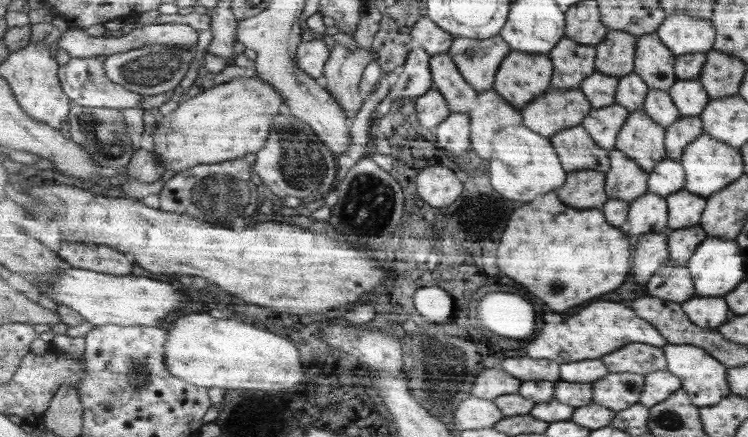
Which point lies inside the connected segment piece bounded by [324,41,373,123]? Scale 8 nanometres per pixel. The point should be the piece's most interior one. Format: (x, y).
(344, 69)

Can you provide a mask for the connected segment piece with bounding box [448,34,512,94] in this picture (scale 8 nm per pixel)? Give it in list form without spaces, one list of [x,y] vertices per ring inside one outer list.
[[[500,34],[493,38],[494,40],[454,37],[448,50],[462,78],[478,94],[493,88],[496,71],[512,50],[511,45]]]

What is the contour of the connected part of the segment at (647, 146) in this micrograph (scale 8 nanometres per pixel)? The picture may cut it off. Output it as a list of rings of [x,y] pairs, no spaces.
[[[642,111],[631,112],[615,141],[615,150],[631,157],[640,169],[650,174],[667,155],[664,152],[664,127]]]

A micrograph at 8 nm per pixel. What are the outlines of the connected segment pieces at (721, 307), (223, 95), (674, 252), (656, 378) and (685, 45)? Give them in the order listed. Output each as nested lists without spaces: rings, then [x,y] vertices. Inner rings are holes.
[[[696,296],[682,304],[684,312],[692,316],[692,324],[700,324],[704,330],[714,330],[728,320],[728,304],[723,297]]]
[[[258,76],[234,78],[225,83],[215,85],[192,98],[184,98],[179,107],[170,115],[165,116],[157,123],[154,138],[154,150],[159,162],[175,173],[190,171],[200,164],[217,164],[246,156],[248,153],[257,153],[267,143],[270,128],[275,116],[279,115],[279,106],[283,103],[280,92],[272,88],[272,84],[264,82]]]
[[[700,223],[694,227],[678,228],[670,230],[667,239],[669,260],[672,266],[687,266],[692,253],[707,238],[706,232],[700,227]]]
[[[656,371],[647,375],[648,382],[644,383],[644,390],[640,396],[639,404],[652,408],[662,403],[670,395],[683,388],[683,381],[666,371]]]
[[[674,14],[667,16],[656,34],[675,56],[680,56],[693,51],[712,50],[716,32],[711,20],[688,14]]]

